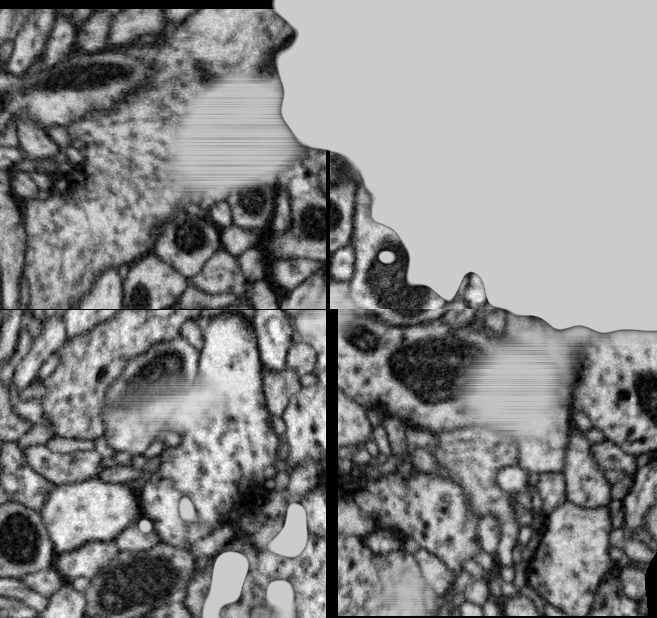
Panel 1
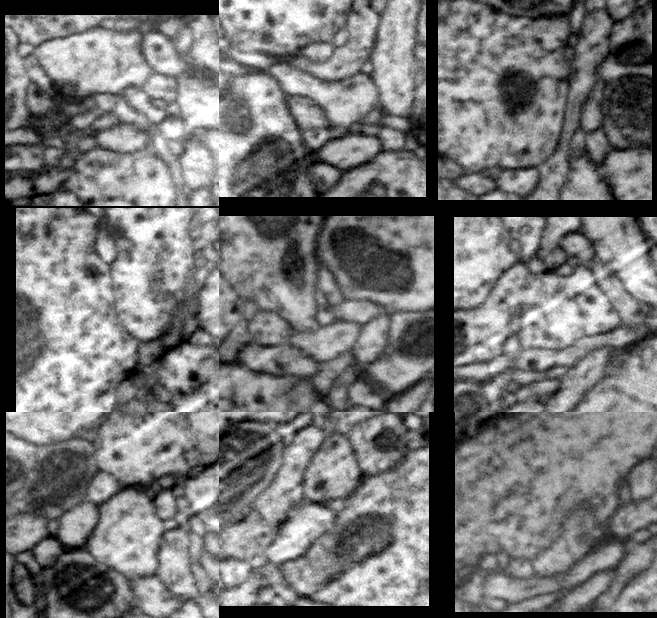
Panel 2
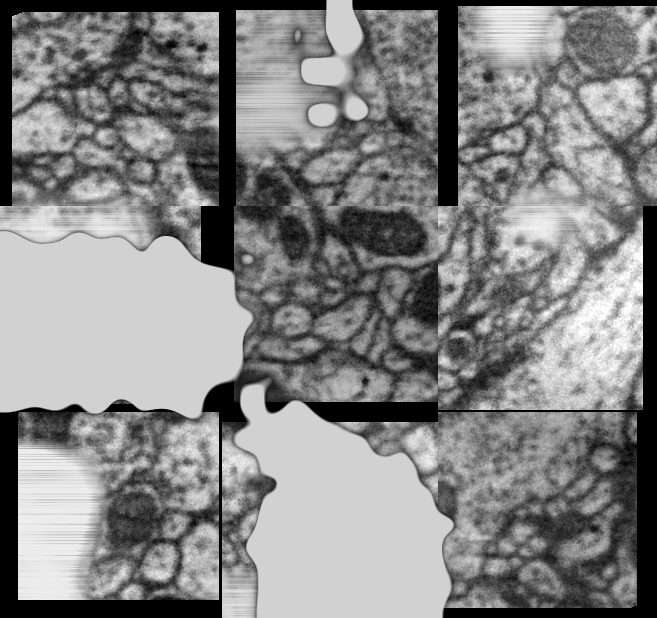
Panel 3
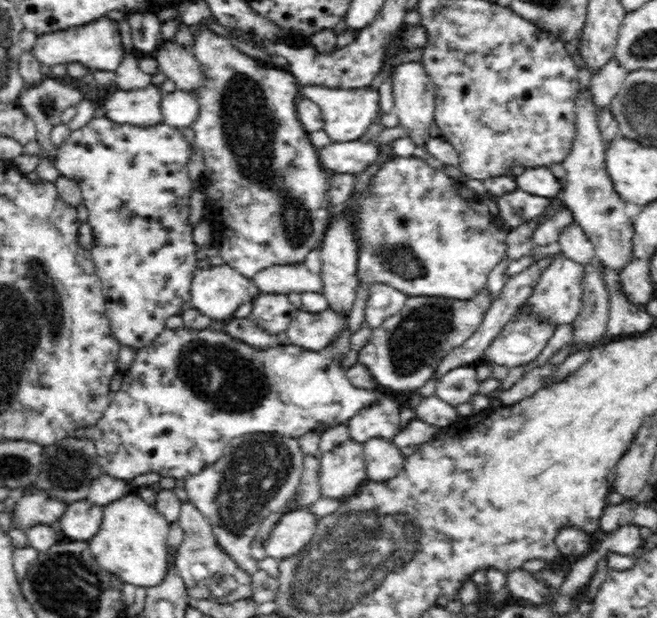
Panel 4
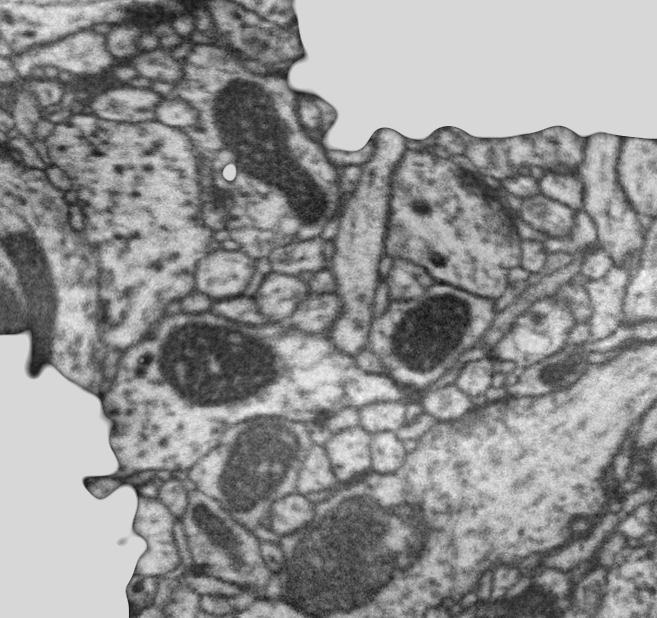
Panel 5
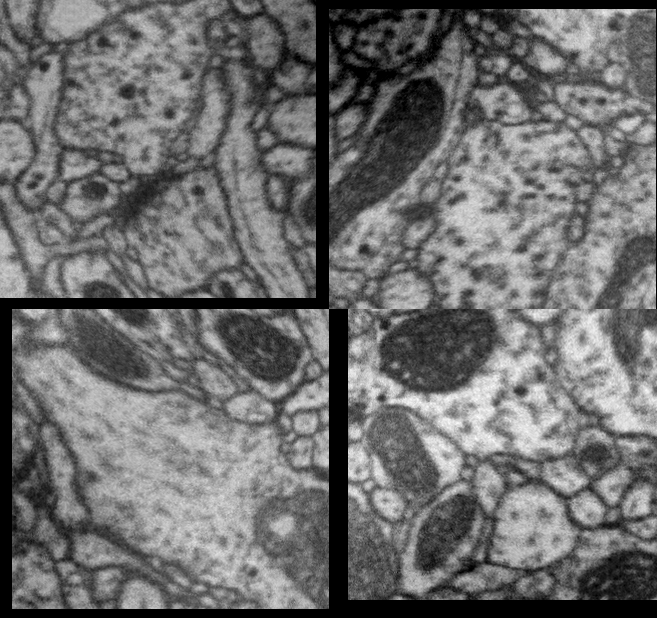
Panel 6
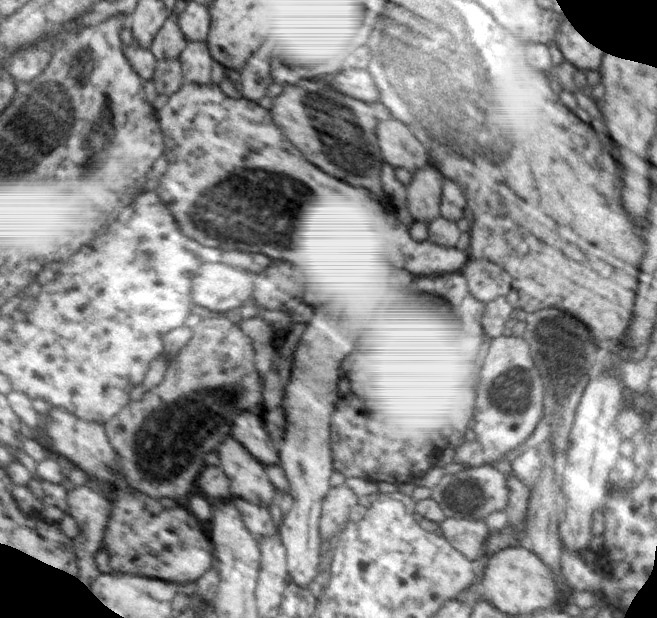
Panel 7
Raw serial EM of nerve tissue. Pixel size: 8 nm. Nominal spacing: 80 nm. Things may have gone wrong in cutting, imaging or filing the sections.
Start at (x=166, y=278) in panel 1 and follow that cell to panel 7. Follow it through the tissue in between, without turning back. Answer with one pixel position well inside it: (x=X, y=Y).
(x=423, y=197)

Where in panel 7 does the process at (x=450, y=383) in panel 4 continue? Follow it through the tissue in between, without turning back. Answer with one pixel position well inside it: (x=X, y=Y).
(x=496, y=315)

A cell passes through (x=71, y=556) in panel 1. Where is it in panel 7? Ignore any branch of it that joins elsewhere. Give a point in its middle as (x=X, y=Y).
(x=194, y=21)

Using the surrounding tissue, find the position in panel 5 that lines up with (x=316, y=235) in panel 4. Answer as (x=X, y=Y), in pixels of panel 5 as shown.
(x=332, y=222)

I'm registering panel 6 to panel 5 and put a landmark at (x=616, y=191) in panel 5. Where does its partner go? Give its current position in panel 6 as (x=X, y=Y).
(x=32, y=168)

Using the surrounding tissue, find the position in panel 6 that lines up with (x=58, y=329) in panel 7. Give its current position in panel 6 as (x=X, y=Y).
(x=540, y=184)

